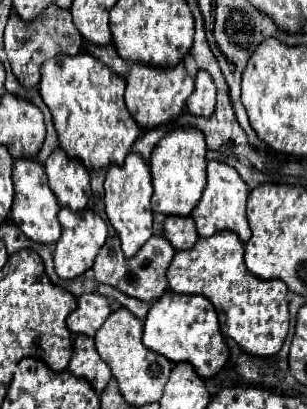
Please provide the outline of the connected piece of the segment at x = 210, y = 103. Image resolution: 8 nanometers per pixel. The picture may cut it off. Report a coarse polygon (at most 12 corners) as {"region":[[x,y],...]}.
{"region":[[205,69],[195,77],[187,109],[209,117],[215,109],[215,85]]}

